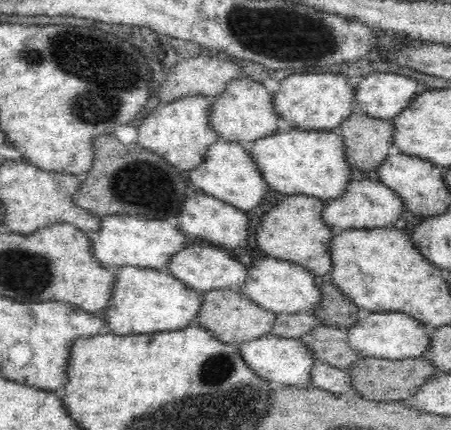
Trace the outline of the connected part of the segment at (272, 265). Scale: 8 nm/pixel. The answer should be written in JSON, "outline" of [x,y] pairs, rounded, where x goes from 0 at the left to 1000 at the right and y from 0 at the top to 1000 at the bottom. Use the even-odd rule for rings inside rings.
{"outline":[[[590,593],[552,619],[550,642],[530,677],[539,688],[552,691],[557,702],[603,728],[690,728],[692,714],[707,702],[707,674],[701,672],[696,644],[694,635],[645,607]]]}

